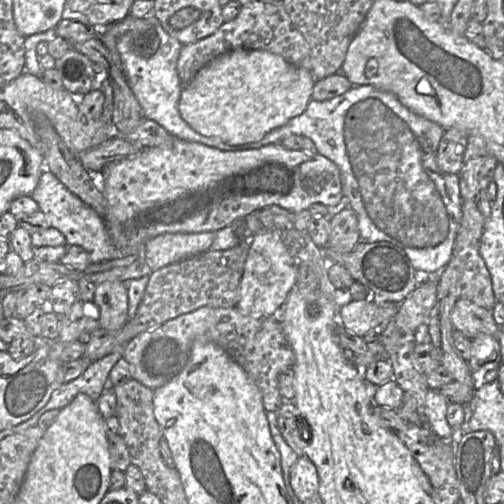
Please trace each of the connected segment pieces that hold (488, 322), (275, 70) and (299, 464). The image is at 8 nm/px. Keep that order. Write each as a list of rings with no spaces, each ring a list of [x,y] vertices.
[[[459,298],[451,311],[450,319],[453,329],[470,340],[480,334],[498,337],[500,328],[495,323],[492,310],[478,306],[470,300]]]
[[[234,49],[216,57],[184,85],[179,100],[183,120],[199,134],[220,139],[229,145],[258,142],[272,130],[302,114],[312,99],[315,85],[312,73],[287,62],[283,57],[266,50]]]
[[[299,456],[291,467],[290,484],[301,502],[318,499],[319,476],[315,465],[306,456]]]

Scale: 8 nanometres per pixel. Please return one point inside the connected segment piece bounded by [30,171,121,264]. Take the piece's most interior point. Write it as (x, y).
(81, 225)

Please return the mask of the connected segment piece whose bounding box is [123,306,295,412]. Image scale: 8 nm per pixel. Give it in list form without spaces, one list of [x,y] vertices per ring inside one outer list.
[[[204,306],[138,334],[125,345],[123,359],[129,364],[132,378],[154,390],[168,383],[182,371],[189,359],[191,347],[195,342],[212,342],[220,346],[259,388],[265,411],[276,412],[279,409],[284,400],[279,392],[278,377],[280,373],[291,369],[295,356],[276,316],[254,318],[243,315],[237,307]]]

